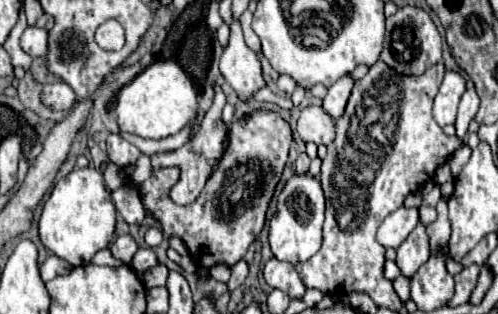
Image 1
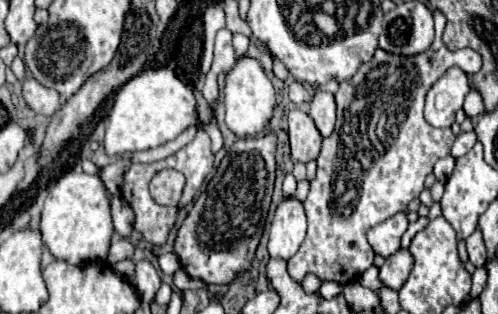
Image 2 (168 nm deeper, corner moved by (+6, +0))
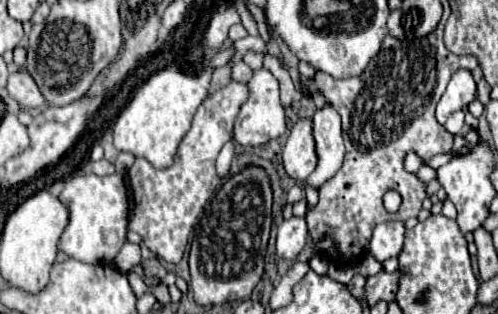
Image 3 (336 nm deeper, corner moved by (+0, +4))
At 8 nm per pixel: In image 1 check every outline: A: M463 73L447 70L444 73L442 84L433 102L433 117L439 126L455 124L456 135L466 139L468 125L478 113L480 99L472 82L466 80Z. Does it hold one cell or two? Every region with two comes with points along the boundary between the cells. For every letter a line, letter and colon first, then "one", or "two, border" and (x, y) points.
A: two, border (466, 88), (457, 105), (455, 123)

